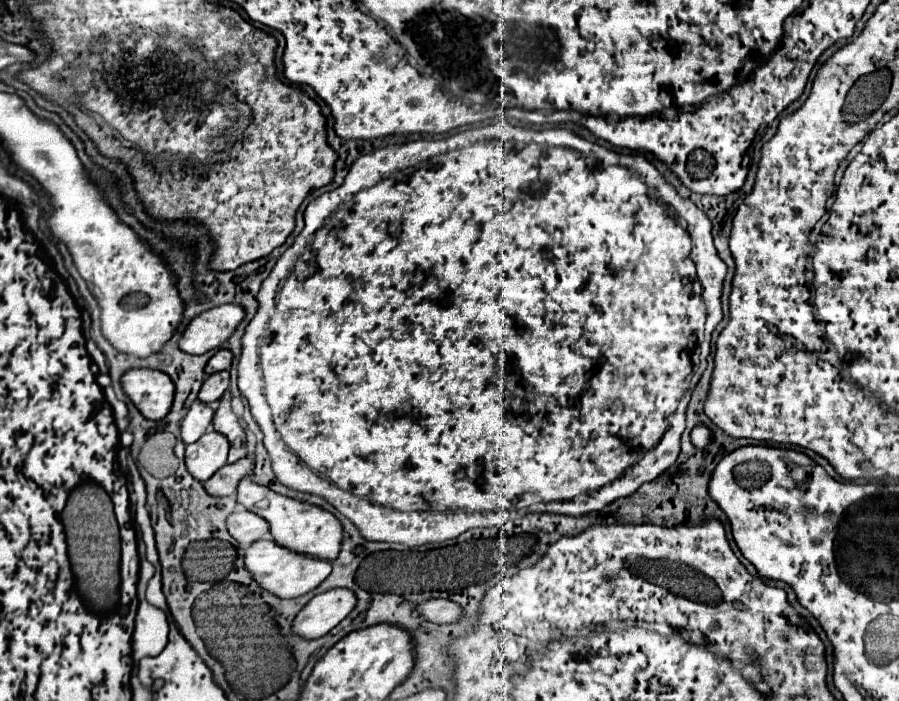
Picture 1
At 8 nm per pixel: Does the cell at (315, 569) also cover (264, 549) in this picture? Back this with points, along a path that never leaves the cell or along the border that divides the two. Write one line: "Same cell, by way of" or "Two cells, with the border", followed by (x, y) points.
Same cell, by way of (290, 557)

